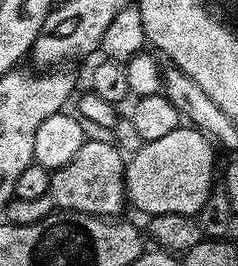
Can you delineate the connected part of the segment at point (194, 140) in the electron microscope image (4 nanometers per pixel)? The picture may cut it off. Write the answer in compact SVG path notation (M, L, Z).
M181 127L170 131L170 135L165 135L163 139L154 139L153 141L145 141L141 147L141 150L138 151L133 157L127 158L126 164L124 166L124 191L127 197L127 200L130 202L131 208L132 205L136 209L141 209L142 212L146 213L145 215L166 215L167 213L182 213L189 215L199 214L200 208L206 203L206 199L210 195L214 184L214 178L212 176L217 176L218 165L216 169L216 153L214 150L213 142L209 140L205 134L201 133L199 129L195 127Z

